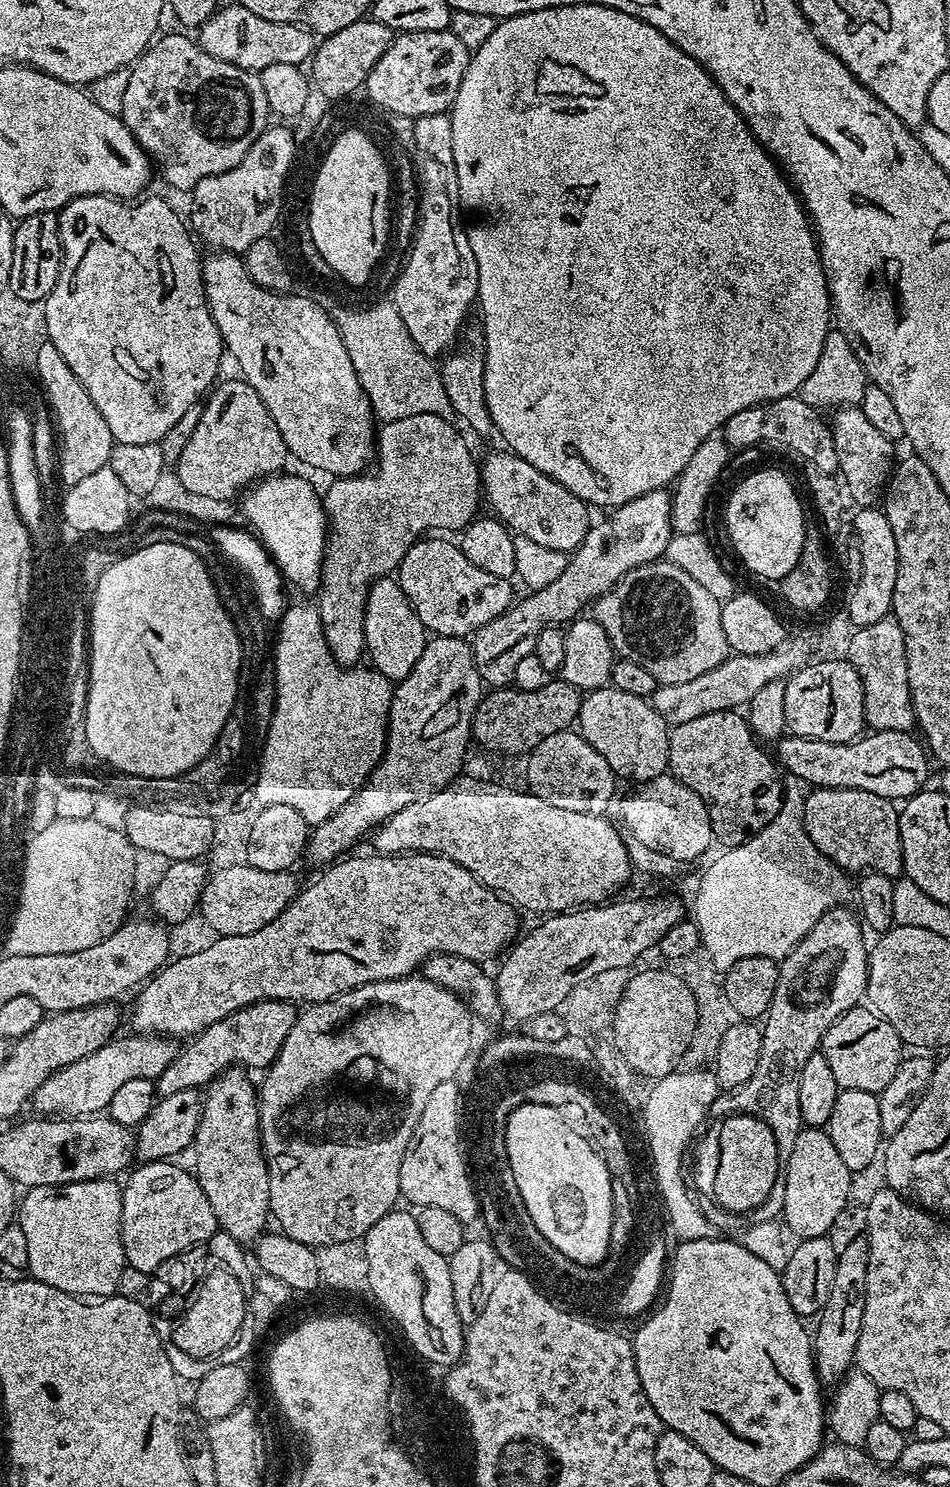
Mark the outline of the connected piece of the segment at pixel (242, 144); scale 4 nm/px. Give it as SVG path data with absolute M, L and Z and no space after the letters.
M162 36L151 46L145 48L131 65L130 71L132 73L129 74L128 81L124 84L124 93L120 96L118 115L130 130L130 134L134 134L136 141L144 147L144 153L152 161L158 176L161 176L172 188L190 190L195 184L202 182L202 178L213 176L214 174L222 174L223 172L228 172L234 166L238 166L238 162L242 162L246 150L250 150L253 139L259 136L265 128L269 127L270 113L268 111L268 103L266 102L266 94L262 94L262 82L257 73L247 72L230 62L222 62L218 58L206 54L206 50L201 48L193 37L191 40L188 36Z

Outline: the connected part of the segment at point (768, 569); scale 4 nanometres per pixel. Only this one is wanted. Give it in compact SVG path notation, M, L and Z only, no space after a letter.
M776 468L752 472L732 492L724 520L728 523L728 536L740 560L756 576L780 582L790 574L803 552L804 523L800 518L804 508L792 480Z

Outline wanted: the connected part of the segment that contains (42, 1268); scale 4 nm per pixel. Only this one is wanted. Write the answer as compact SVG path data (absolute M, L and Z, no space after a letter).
M112 1178L27 1189L18 1200L18 1222L26 1234L27 1275L71 1296L113 1295L125 1268L120 1237L121 1185Z

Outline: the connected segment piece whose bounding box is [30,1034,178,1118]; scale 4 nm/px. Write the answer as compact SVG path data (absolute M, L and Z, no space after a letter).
M155 1034L131 1035L113 1038L106 1046L94 1050L94 1054L58 1069L53 1076L46 1078L46 1082L42 1082L42 1086L38 1086L30 1101L31 1107L36 1107L40 1111L37 1113L48 1118L60 1118L65 1114L72 1118L95 1116L107 1109L118 1086L134 1078L157 1080L162 1070L174 1062L178 1051L177 1041L170 1036Z

